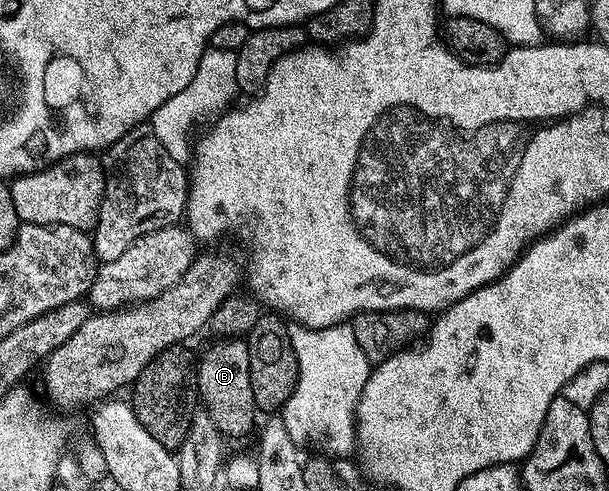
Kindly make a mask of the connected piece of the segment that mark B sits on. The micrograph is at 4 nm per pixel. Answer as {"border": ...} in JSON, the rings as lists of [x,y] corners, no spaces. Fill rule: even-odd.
{"border":[[[223,339],[214,342],[196,364],[198,394],[205,415],[219,429],[223,437],[246,436],[254,428],[256,405],[252,394],[250,355],[245,339]]]}

